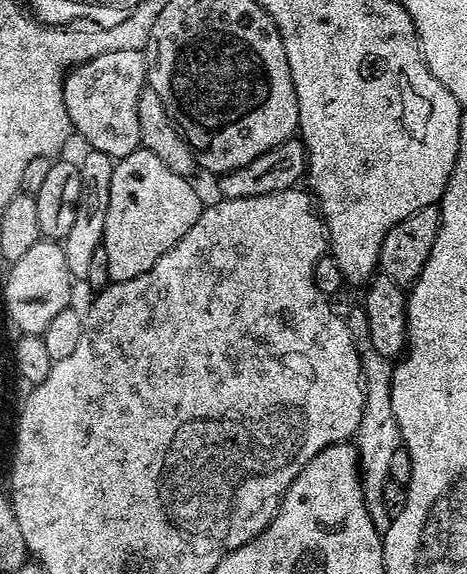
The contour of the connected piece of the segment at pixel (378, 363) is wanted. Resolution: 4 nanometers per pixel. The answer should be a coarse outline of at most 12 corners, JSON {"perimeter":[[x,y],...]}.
{"perimeter":[[363,304],[344,318],[361,361],[359,472],[368,517],[385,533],[390,464],[402,447],[393,362],[376,352]]}

